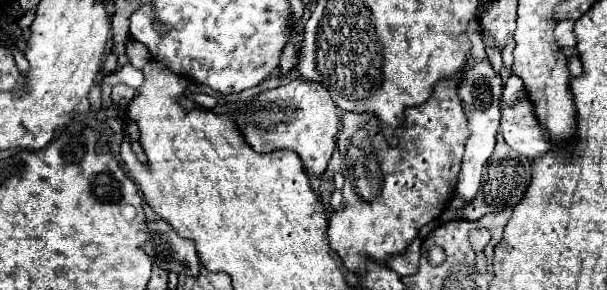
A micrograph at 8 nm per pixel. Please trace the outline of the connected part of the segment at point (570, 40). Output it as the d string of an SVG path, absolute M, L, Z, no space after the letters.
M566 20L566 22L558 22L554 28L554 38L558 42L558 46L562 48L572 48L576 46L576 36L574 36L574 22Z

